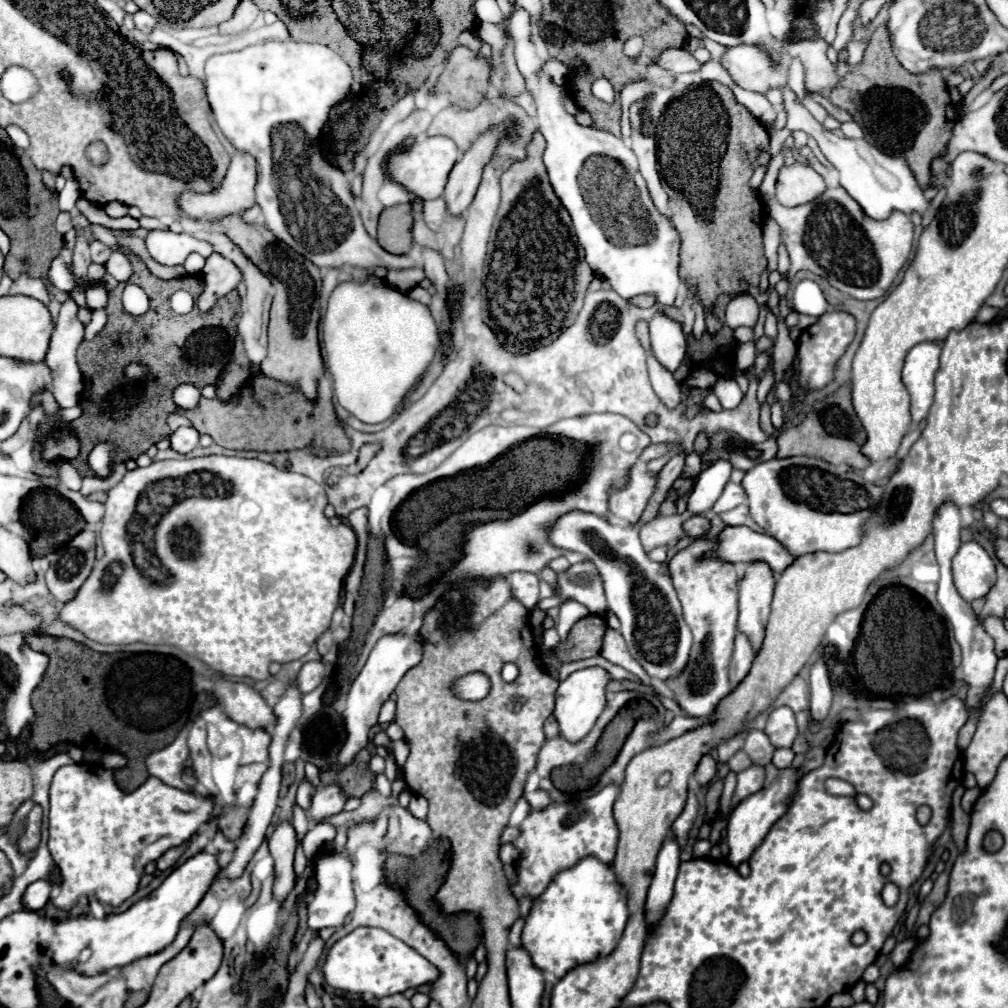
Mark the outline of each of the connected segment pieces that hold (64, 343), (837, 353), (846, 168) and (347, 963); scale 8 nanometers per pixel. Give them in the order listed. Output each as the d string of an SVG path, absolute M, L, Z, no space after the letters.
M72 299L62 303L58 321L54 325L54 331L52 331L50 347L48 347L48 353L46 353L46 359L44 359L44 363L50 369L52 395L54 395L56 403L60 407L74 407L74 405L78 405L78 399L80 399L80 393L82 393L82 385L84 385L82 373L80 373L80 367L78 367L78 361L76 361L78 345L84 339L84 325L78 321L76 311L78 311L78 305Z
M830 311L824 313L818 323L814 323L812 327L804 329L798 341L798 377L800 383L808 389L820 389L824 385L828 385L832 381L832 373L834 373L834 365L836 361L844 355L848 343L854 339L854 317L842 311Z
M790 89L784 91L784 109L788 113L788 123L786 127L790 131L802 129L810 137L818 141L820 151L826 155L830 165L840 173L840 187L846 189L846 193L862 207L862 211L876 219L884 221L888 219L894 211L902 211L906 215L910 213L924 213L930 207L930 201L924 197L924 191L920 189L916 177L912 177L912 169L908 169L906 161L900 161L900 157L888 157L874 145L870 145L866 139L848 139L848 137L838 137L832 131L824 129L822 123L818 123L802 103L796 103L796 97Z
M358 927L328 949L322 975L324 985L344 997L372 995L380 999L432 983L438 977L438 969L420 957L420 953L416 953L412 947L404 945L404 941L392 937L388 931L376 927Z

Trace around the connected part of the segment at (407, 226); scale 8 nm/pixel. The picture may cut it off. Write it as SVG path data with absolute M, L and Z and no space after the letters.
M394 205L380 213L378 243L392 255L406 255L412 247L410 205Z

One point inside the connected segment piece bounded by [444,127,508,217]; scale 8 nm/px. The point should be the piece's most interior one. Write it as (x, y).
(464, 178)

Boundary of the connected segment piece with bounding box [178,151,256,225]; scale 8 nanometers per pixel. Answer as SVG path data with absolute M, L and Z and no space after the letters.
M236 151L232 157L232 163L228 167L228 173L222 181L222 185L206 195L198 195L198 193L184 193L178 201L178 205L186 211L188 217L192 219L200 219L206 225L212 225L214 221L222 219L224 215L232 215L232 213L244 213L246 209L250 209L254 205L254 185L256 185L256 159L248 153L240 153Z

